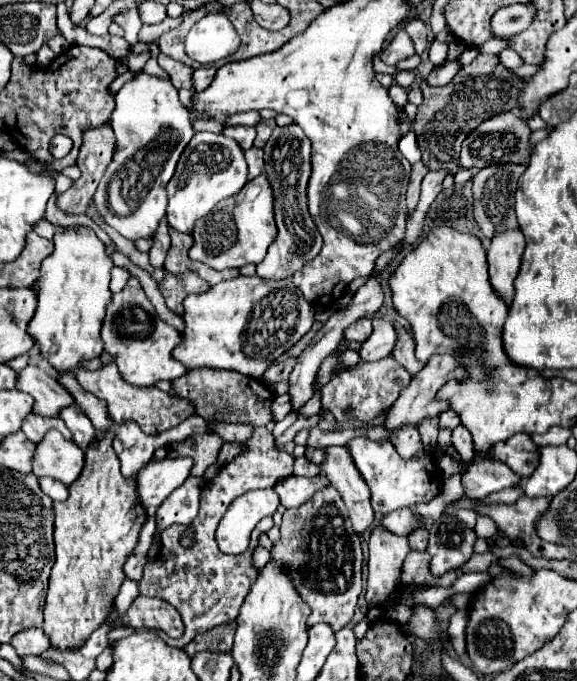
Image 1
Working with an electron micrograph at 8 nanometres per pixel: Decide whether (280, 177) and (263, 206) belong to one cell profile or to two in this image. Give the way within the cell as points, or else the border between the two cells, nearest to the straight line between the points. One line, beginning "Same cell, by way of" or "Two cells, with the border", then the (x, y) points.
Two cells, with the border (256, 264), (263, 261), (268, 248), (276, 239), (278, 233), (274, 216), (273, 188), (264, 172)

